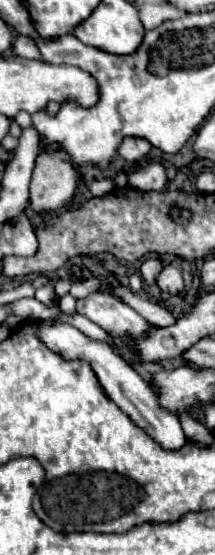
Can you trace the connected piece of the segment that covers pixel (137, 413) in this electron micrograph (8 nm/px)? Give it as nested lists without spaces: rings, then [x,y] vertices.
[[[65,322],[55,324],[55,326],[41,328],[41,334],[39,334],[39,336],[41,336],[41,340],[43,340],[53,352],[61,354],[63,358],[67,358],[67,360],[77,360],[77,358],[87,360],[87,362],[93,366],[93,370],[95,370],[101,386],[103,386],[105,392],[109,394],[109,398],[111,398],[125,414],[129,414],[131,420],[133,420],[139,428],[143,428],[155,442],[159,442],[165,450],[179,450],[179,448],[187,442],[187,438],[185,438],[185,434],[183,434],[183,428],[179,426],[179,418],[177,418],[173,412],[165,410],[165,408],[159,404],[157,392],[151,388],[151,384],[145,382],[121,356],[115,356],[113,350],[111,350],[107,344],[101,344],[101,342],[95,342],[95,340],[87,338],[87,336],[81,334],[75,326],[65,324]]]

